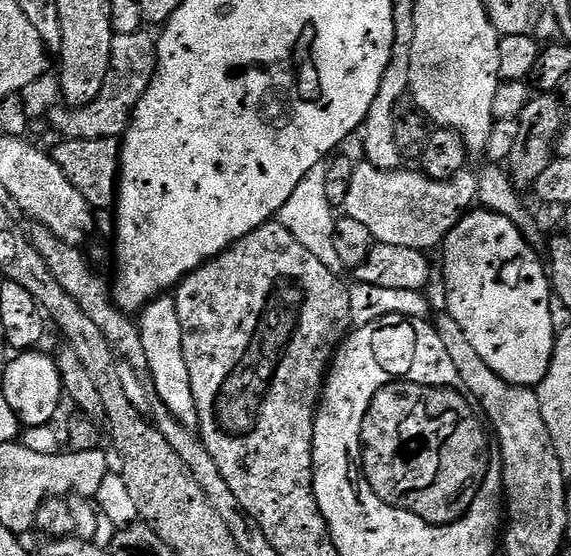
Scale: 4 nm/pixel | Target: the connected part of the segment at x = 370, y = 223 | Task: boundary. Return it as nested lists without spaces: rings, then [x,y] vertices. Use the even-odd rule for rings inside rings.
[[[366,161],[358,162],[352,171],[347,198],[341,207],[347,217],[358,220],[370,231],[374,242],[380,245],[386,243],[395,247],[408,247],[425,253],[435,246],[438,248],[444,242],[445,236],[474,206],[478,195],[478,174],[466,167],[441,181],[427,176],[420,170],[411,171],[408,168],[381,169]]]

